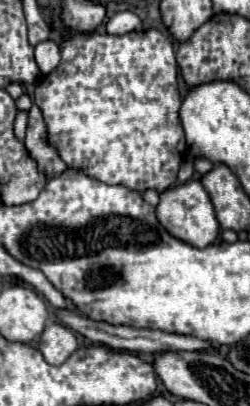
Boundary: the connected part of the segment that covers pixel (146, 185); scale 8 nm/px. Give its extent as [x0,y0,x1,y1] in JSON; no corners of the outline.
[35,28,187,194]

